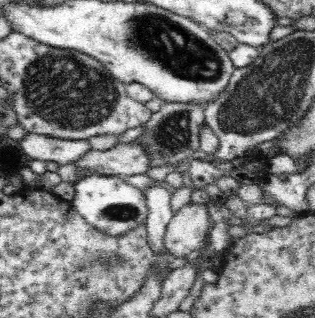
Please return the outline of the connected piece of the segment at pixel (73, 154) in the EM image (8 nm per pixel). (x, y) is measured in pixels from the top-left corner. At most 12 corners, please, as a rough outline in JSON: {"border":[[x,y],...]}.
{"border":[[29,133],[16,145],[31,159],[60,165],[90,151],[89,141]]}

